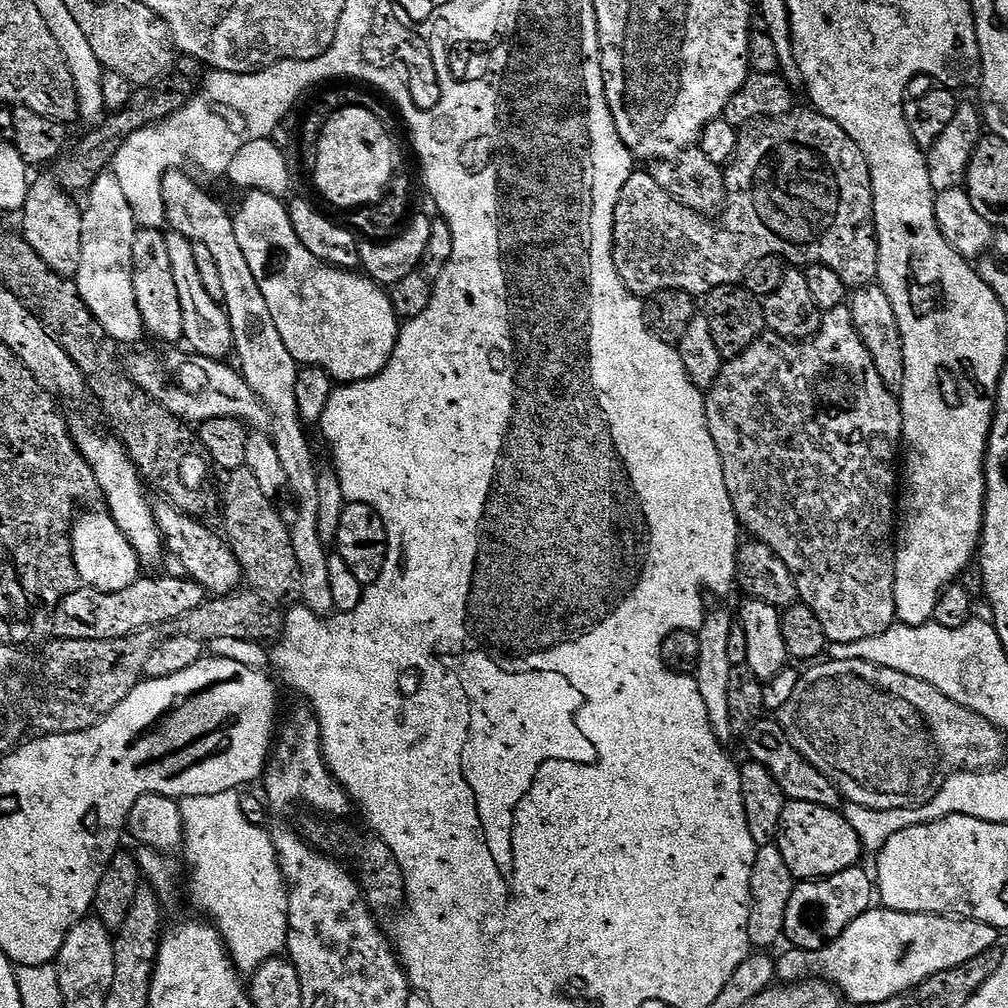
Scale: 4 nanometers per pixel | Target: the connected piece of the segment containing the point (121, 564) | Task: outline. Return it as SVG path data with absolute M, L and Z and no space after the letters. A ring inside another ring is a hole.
M104 510L77 515L72 522L72 557L76 563L76 573L89 588L103 592L126 590L135 580L141 579L142 561L136 555L136 549L128 541L114 518Z

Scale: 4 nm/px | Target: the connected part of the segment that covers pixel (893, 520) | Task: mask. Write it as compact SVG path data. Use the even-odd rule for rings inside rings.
M830 309L828 312L830 318L822 318L826 321L826 328L820 328L812 336L816 339L814 356L806 356L806 352L804 352L804 356L800 356L800 358L808 358L808 360L798 362L796 348L786 346L786 340L780 336L765 334L759 340L754 341L744 352L739 352L725 363L719 378L713 382L711 388L707 389L704 397L704 409L708 419L708 429L713 435L714 443L718 446L718 452L722 458L726 488L729 490L729 496L736 511L736 519L747 531L748 528L752 531L749 533L753 537L768 544L770 550L774 550L777 558L792 571L800 591L800 600L810 610L814 610L818 622L822 622L822 630L826 630L829 641L832 644L849 644L850 642L858 642L862 638L874 638L874 634L882 634L887 628L891 628L893 624L897 623L894 582L896 581L896 565L898 565L902 555L903 525L906 523L905 516L898 505L898 492L896 496L896 455L899 452L901 455L902 441L896 436L782 436L782 434L786 434L786 430L792 430L794 426L798 426L800 424L798 420L804 416L804 412L808 412L808 410L804 410L810 404L810 394L806 392L806 388L812 382L812 378L824 368L824 364L826 366L828 364L842 364L842 366L850 366L850 368L862 368L862 358L864 358L866 350L862 350L863 338L856 329L851 313L848 310L840 311L839 309ZM776 360L780 362L780 370L798 370L800 368L800 372L770 372L778 366L778 364L774 364Z

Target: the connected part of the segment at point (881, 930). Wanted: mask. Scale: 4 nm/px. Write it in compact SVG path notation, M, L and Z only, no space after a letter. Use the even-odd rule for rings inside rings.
M872 906L861 916L854 918L854 922L846 926L837 940L817 952L806 952L803 948L788 950L784 957L776 960L776 974L785 985L799 984L813 978L827 980L839 989L845 1001L853 1000L856 1004L875 1006L878 1002L886 1002L890 998L911 992L920 984L925 984L934 974L954 970L970 962L970 958L978 958L978 954L993 951L999 945L996 943L1000 936L1001 929L986 922L955 916L933 916L927 912L899 912L883 906Z

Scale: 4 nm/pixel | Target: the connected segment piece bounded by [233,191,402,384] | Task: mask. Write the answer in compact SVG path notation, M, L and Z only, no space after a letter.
M249 191L245 196L248 197L244 205L234 212L234 231L246 254L247 265L270 306L271 317L274 318L278 332L282 334L282 342L286 342L286 350L290 350L297 365L321 368L340 384L353 384L374 378L391 362L400 337L402 320L391 295L367 275L356 270L334 268L310 254L310 250L302 246L290 222L288 204L281 197L259 191Z

